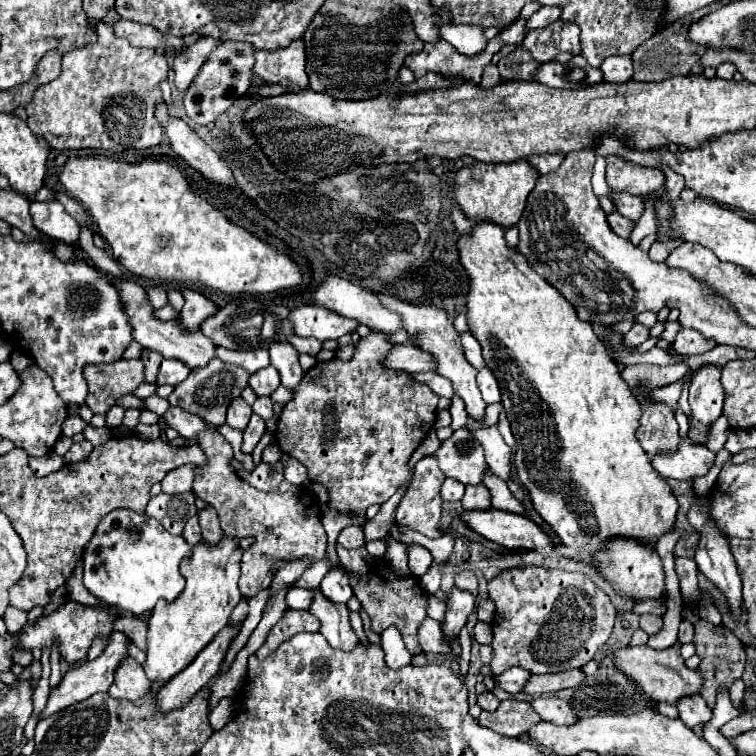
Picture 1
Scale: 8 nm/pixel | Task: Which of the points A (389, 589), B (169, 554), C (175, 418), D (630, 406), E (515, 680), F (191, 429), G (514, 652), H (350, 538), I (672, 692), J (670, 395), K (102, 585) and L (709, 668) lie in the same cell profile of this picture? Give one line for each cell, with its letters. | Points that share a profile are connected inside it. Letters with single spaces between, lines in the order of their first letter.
A
B K
C F
D
E
G
H
I
J
L

